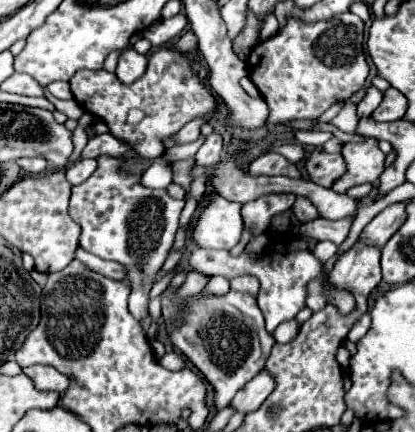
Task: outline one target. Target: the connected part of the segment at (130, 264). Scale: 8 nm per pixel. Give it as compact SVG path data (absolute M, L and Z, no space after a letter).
M98 156L96 158L98 168L94 170L94 174L78 184L72 186L72 196L70 196L70 216L74 222L80 224L82 234L80 234L80 246L104 260L114 260L120 262L126 270L126 278L128 278L128 286L130 286L130 298L128 298L128 308L130 314L142 322L148 316L148 302L150 302L150 290L156 282L156 276L170 252L170 248L174 246L174 238L176 238L176 230L180 226L180 214L184 208L184 200L174 200L164 188L156 190L156 188L146 188L140 182L140 174L130 174L122 170L124 160L120 158L112 158L112 156Z

